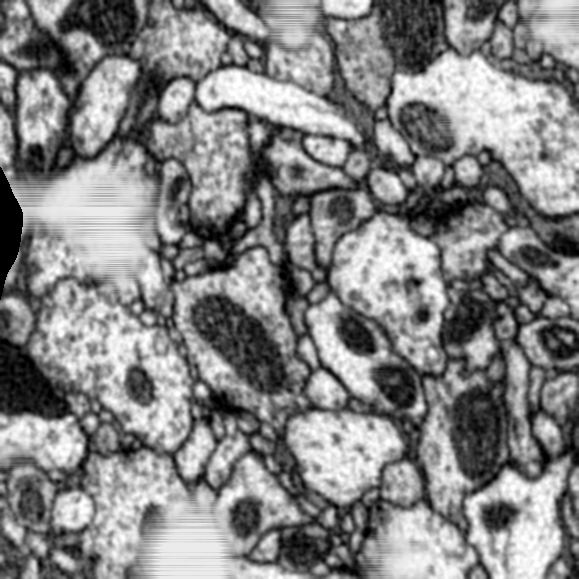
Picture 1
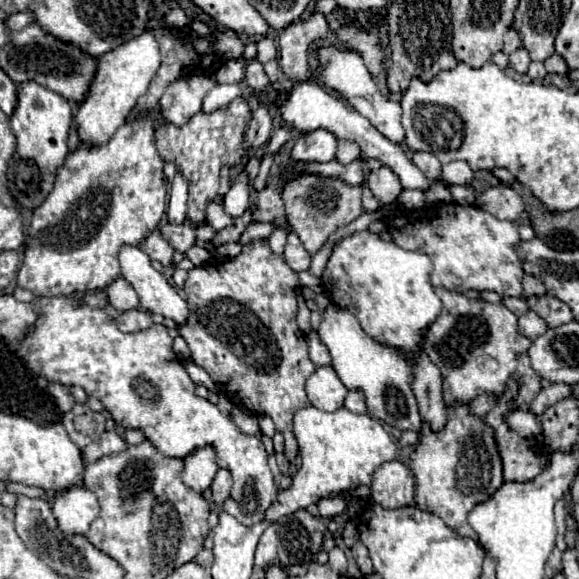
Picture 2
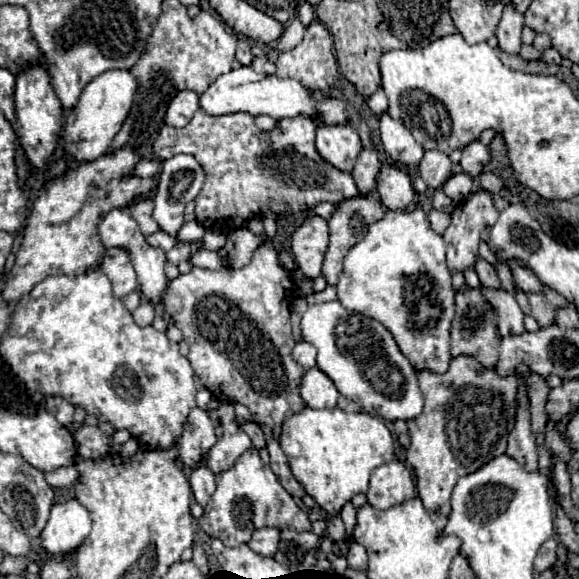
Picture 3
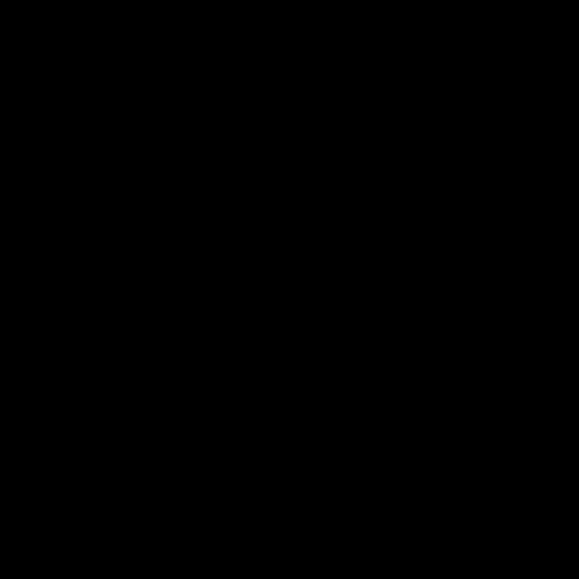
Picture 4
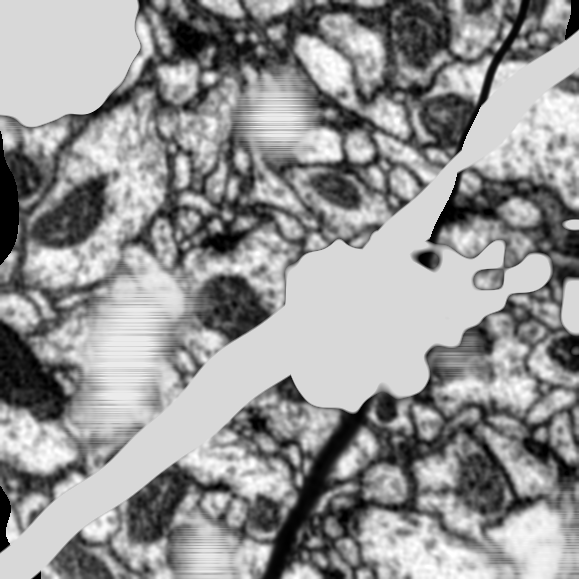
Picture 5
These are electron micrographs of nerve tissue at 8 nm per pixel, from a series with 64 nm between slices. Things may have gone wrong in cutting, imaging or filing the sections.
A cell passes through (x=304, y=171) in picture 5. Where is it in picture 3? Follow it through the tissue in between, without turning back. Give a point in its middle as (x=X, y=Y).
(x=352, y=221)

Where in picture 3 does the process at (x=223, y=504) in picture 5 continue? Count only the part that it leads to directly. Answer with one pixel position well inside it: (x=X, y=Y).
(x=200, y=438)

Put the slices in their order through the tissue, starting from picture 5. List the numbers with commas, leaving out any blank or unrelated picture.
5, 2, 1, 3

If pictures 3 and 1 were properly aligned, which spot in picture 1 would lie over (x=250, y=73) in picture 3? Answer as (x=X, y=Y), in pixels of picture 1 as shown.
(x=240, y=70)

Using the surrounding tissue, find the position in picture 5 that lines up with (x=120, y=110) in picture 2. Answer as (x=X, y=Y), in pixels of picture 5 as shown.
(x=118, y=98)

